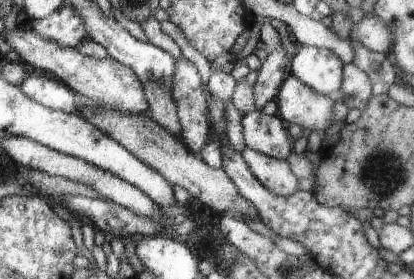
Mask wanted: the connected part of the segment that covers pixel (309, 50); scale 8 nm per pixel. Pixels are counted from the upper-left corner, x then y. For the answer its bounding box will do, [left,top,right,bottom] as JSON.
[290,45,344,95]

